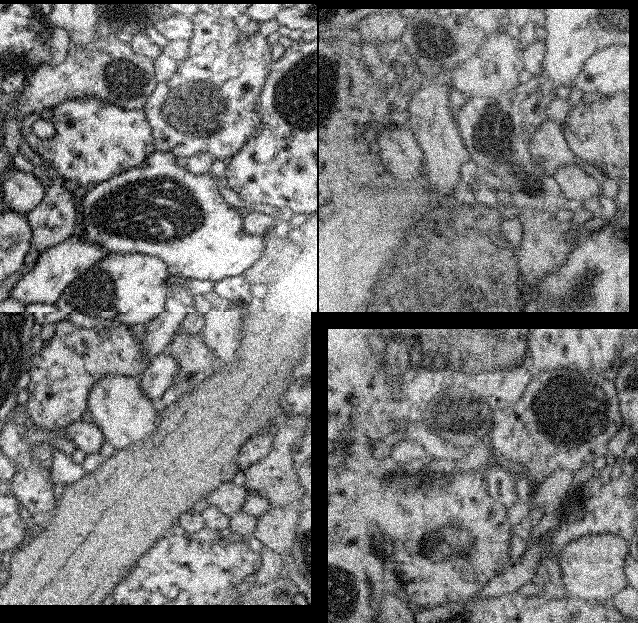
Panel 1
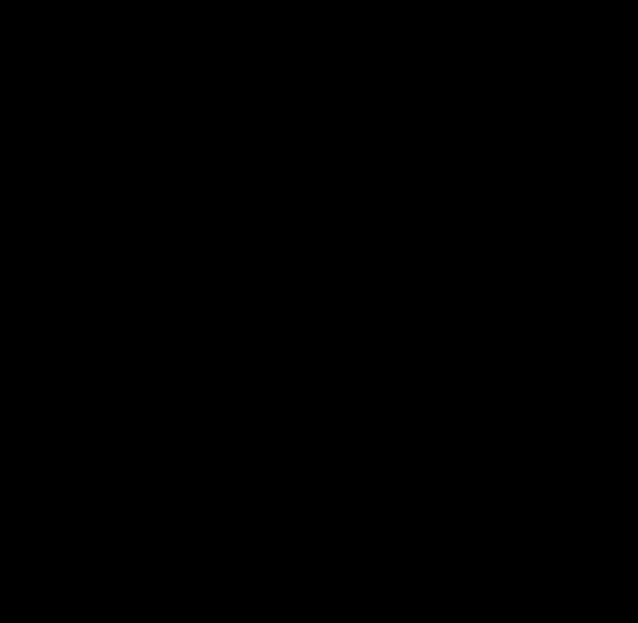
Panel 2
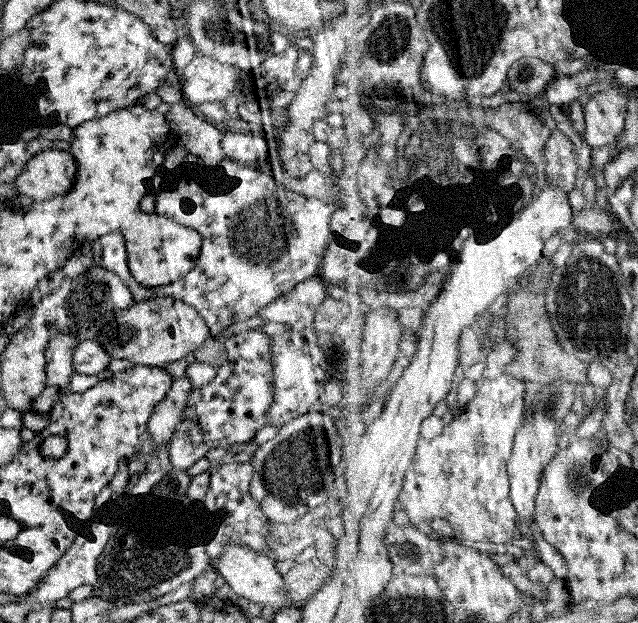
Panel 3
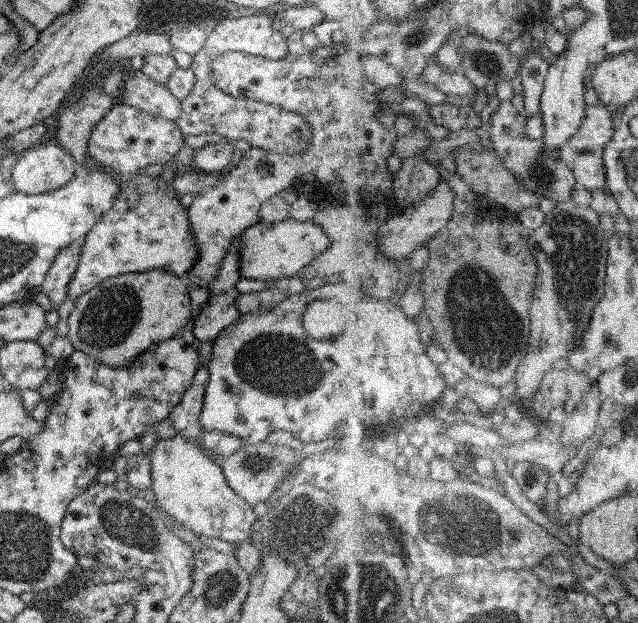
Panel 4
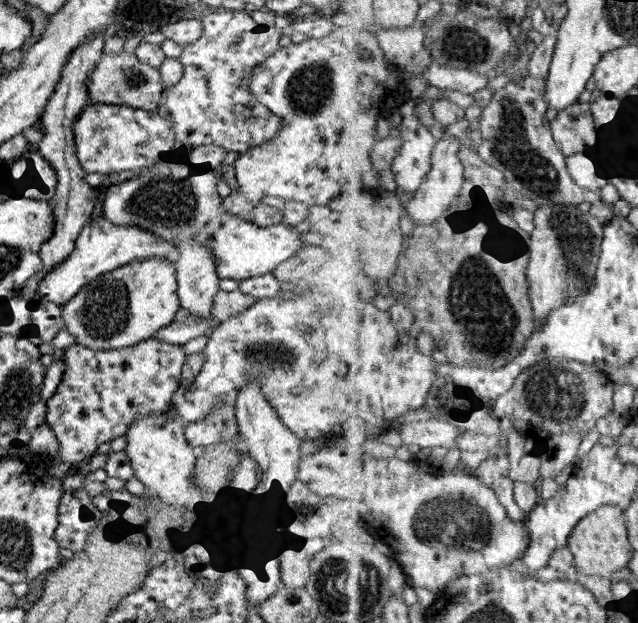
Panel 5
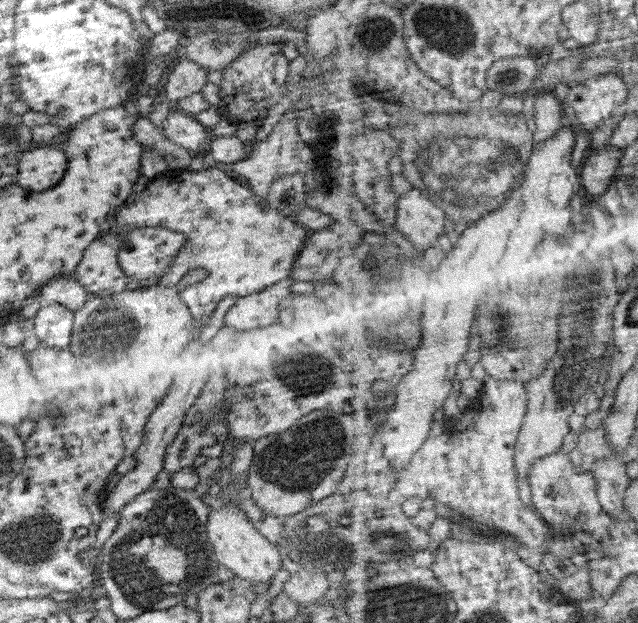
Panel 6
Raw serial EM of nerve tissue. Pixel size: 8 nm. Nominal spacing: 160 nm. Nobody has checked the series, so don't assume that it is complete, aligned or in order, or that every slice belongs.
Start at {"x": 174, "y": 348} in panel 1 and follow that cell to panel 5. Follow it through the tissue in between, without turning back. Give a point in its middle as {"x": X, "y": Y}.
{"x": 221, "y": 425}

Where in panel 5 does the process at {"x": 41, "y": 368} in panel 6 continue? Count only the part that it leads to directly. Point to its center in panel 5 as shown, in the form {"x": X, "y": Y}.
{"x": 13, "y": 375}

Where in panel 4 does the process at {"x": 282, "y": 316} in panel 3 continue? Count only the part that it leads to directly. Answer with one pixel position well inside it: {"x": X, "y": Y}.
{"x": 219, "y": 310}

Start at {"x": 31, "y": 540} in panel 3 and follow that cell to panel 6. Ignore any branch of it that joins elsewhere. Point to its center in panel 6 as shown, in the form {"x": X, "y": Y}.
{"x": 23, "y": 541}

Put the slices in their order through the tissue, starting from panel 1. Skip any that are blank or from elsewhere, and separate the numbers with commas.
1, 5, 4, 6, 3

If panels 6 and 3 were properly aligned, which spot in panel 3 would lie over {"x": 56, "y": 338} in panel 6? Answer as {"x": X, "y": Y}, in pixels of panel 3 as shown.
{"x": 63, "y": 335}

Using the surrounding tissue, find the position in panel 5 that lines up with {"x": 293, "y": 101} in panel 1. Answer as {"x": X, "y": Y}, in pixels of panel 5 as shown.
{"x": 295, "y": 98}

